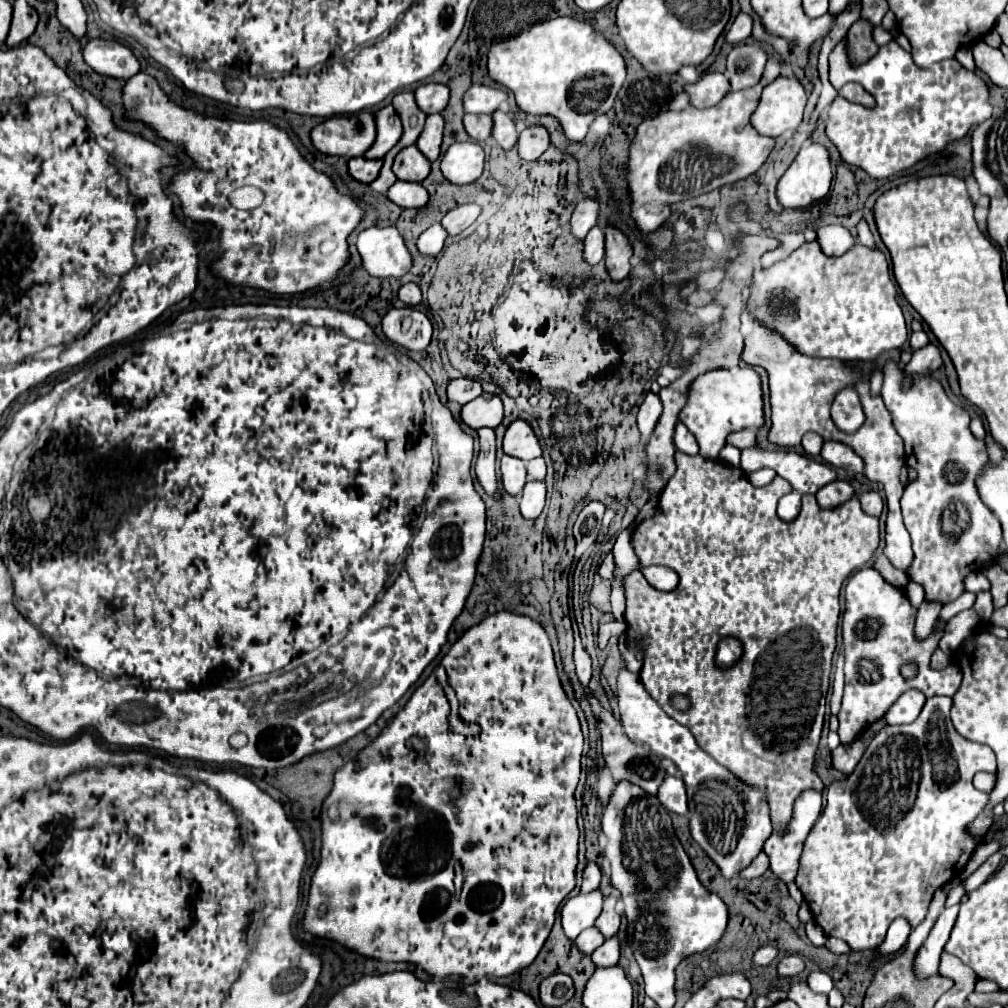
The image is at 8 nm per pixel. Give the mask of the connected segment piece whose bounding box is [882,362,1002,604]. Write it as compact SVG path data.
M888 362L884 368L882 400L886 408L892 412L894 428L904 438L906 464L918 472L918 480L908 484L902 496L902 516L912 536L912 550L914 550L914 562L908 572L914 582L920 582L926 588L928 600L938 600L942 604L948 604L964 592L962 586L964 576L970 570L978 570L984 562L994 560L1002 544L1000 520L992 514L992 510L988 510L988 506L984 506L976 488L976 478L988 466L988 450L984 440L972 436L968 428L970 424L968 412L946 396L940 382L936 382L932 376L920 380L916 378L914 384L908 390L904 390L900 380L902 380L902 370L898 368L897 363Z

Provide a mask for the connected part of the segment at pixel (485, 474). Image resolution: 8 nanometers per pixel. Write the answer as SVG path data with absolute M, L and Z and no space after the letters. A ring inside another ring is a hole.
M480 428L480 452L476 458L476 478L488 494L496 494L496 436L492 428Z

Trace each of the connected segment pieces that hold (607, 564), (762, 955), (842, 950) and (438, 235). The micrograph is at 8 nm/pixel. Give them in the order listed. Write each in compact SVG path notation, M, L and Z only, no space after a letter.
M608 552L608 554L604 556L602 564L598 566L598 574L600 574L602 578L608 578L608 580L614 578L614 556L612 556L612 552Z
M762 946L754 954L754 962L758 966L768 966L776 956L778 956L778 948L774 948L774 946Z
M828 937L826 947L833 953L841 955L848 954L851 949L843 940L836 937Z
M434 224L418 236L418 242L416 242L418 252L424 256L438 256L444 248L446 238L448 238L446 230L440 224Z

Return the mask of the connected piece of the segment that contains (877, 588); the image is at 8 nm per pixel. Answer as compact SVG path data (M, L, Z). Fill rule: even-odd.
M864 566L862 570L858 570L848 586L846 586L846 610L842 616L842 640L846 646L844 652L844 672L846 672L846 688L844 688L844 698L842 698L842 710L838 713L839 728L838 734L841 744L846 744L848 740L860 736L862 730L866 730L870 724L874 724L876 720L880 720L886 710L890 708L890 704L908 688L918 688L922 690L928 698L930 696L954 696L956 690L960 688L962 682L962 674L958 668L944 668L942 672L934 672L930 670L930 656L932 652L938 648L938 640L944 634L944 626L946 622L936 620L932 632L928 634L928 638L920 640L914 634L914 624L916 624L916 614L918 610L910 604L908 596L904 590L888 584L880 572L874 570L874 566ZM906 662L914 662L918 664L918 674L914 678L904 678L900 674L900 666Z

